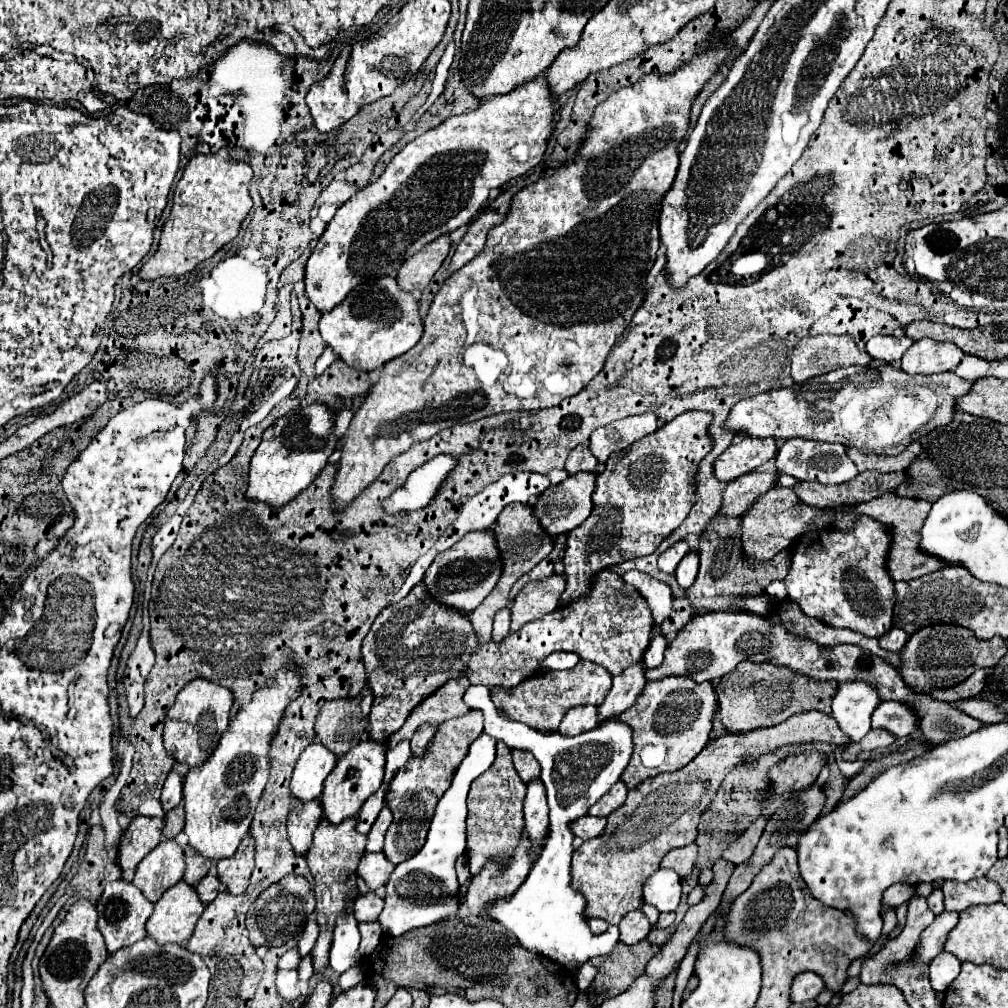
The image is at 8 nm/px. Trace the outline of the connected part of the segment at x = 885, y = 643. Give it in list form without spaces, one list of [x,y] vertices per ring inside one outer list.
[[[892,627],[886,635],[882,635],[878,641],[880,641],[880,647],[884,649],[884,651],[902,651],[902,647],[906,645],[906,639],[908,639],[908,635],[902,631],[902,629],[898,629],[898,627]]]

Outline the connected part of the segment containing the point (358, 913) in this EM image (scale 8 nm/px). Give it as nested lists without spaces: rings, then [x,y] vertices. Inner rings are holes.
[[[366,893],[362,895],[358,901],[356,901],[356,907],[354,907],[354,917],[362,923],[362,921],[376,921],[378,915],[382,913],[384,909],[384,901],[376,895],[376,893]]]

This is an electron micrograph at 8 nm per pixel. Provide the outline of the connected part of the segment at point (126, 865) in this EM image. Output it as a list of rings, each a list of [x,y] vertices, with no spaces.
[[[134,817],[124,831],[118,847],[118,859],[122,869],[136,869],[136,865],[164,839],[162,817]]]

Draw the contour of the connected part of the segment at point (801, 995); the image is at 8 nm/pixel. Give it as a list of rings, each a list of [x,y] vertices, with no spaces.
[[[803,972],[796,975],[790,987],[792,1003],[804,1003],[814,999],[820,991],[824,991],[824,981],[813,972]]]

